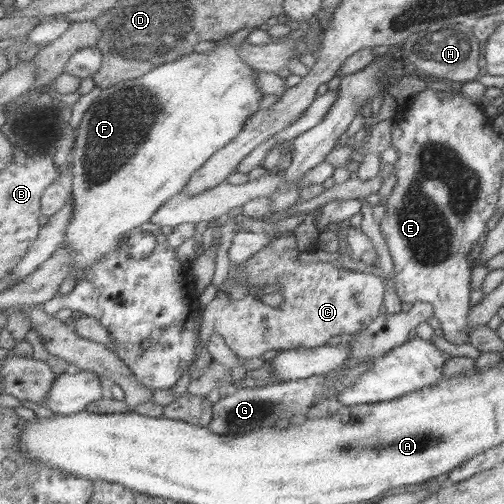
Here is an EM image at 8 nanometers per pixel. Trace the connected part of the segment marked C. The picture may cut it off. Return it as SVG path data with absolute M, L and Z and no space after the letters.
M284 233L280 238L276 238L266 248L255 254L241 271L241 278L249 282L251 290L253 286L259 289L267 286L277 285L284 300L278 308L271 308L265 302L261 302L255 294L249 294L244 299L231 299L225 291L218 290L215 298L205 307L203 319L203 336L211 338L209 332L215 328L230 346L231 350L241 359L251 359L260 357L261 354L269 350L291 350L298 348L317 348L325 346L333 336L346 337L357 333L372 324L381 315L381 306L385 302L385 282L383 276L377 271L367 269L363 266L351 267L344 264L337 267L333 261L311 262L303 264L299 260L302 252L299 252L297 236L291 233Z

